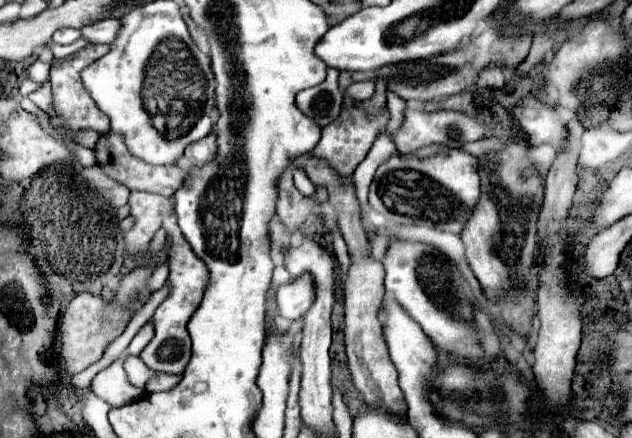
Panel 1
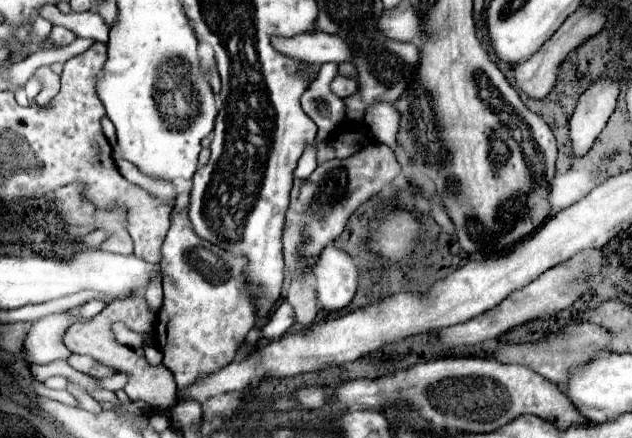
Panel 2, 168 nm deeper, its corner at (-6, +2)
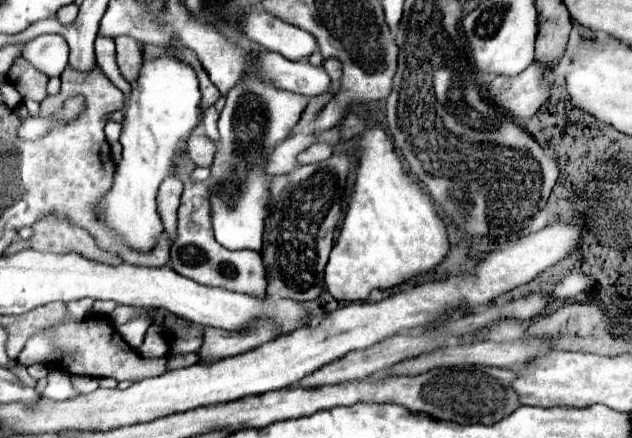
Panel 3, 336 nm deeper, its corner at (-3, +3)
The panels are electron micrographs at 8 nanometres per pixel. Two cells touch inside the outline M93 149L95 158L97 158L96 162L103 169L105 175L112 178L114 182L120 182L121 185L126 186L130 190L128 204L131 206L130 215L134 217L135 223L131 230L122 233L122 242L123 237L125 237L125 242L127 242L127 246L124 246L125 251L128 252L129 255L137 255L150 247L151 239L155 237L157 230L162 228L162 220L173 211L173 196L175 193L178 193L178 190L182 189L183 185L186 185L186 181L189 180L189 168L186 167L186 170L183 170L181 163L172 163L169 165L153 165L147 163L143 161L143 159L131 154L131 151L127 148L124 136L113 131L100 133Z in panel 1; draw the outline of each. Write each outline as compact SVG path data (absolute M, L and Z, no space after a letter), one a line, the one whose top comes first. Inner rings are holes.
M109 131L107 133L100 133L100 136L94 147L95 158L97 164L103 169L105 175L112 178L114 182L120 182L121 185L126 186L130 191L149 192L159 194L161 197L172 199L178 190L186 185L189 180L190 171L181 168L181 163L172 163L169 165L153 165L143 161L143 159L131 154L127 148L124 136L120 133Z
M130 191L128 204L135 223L131 230L122 233L122 242L125 237L125 251L137 255L150 247L151 239L162 228L162 220L173 211L173 200L159 194Z

